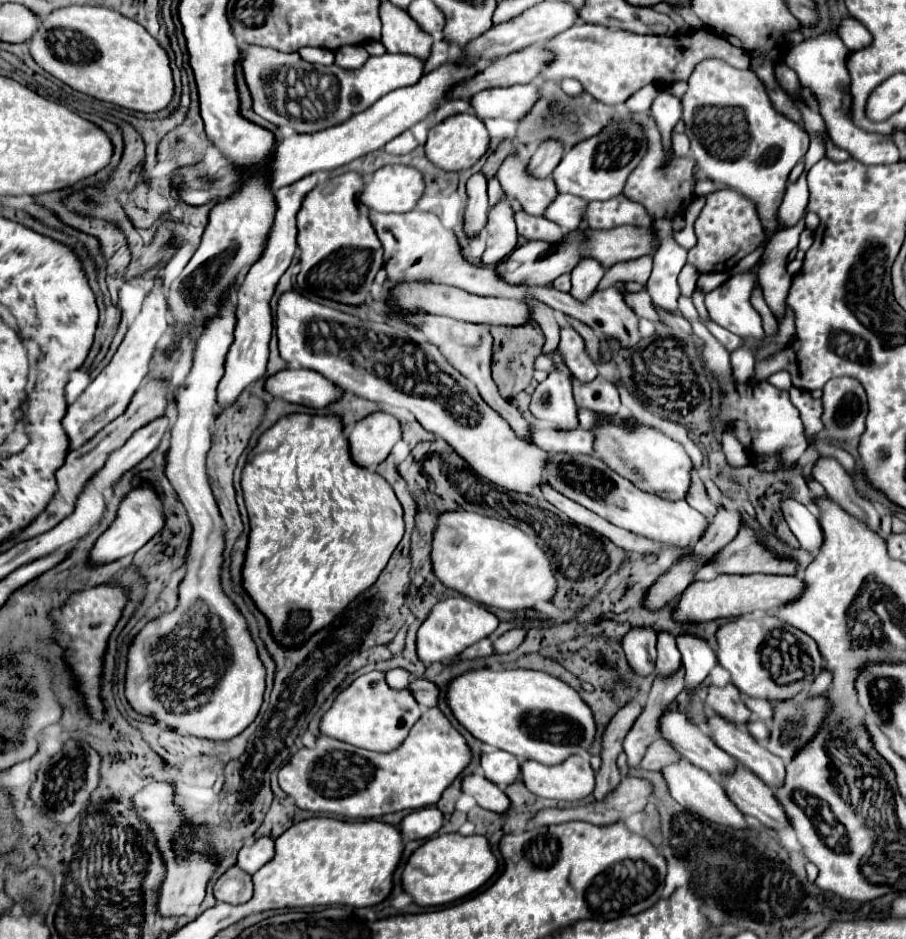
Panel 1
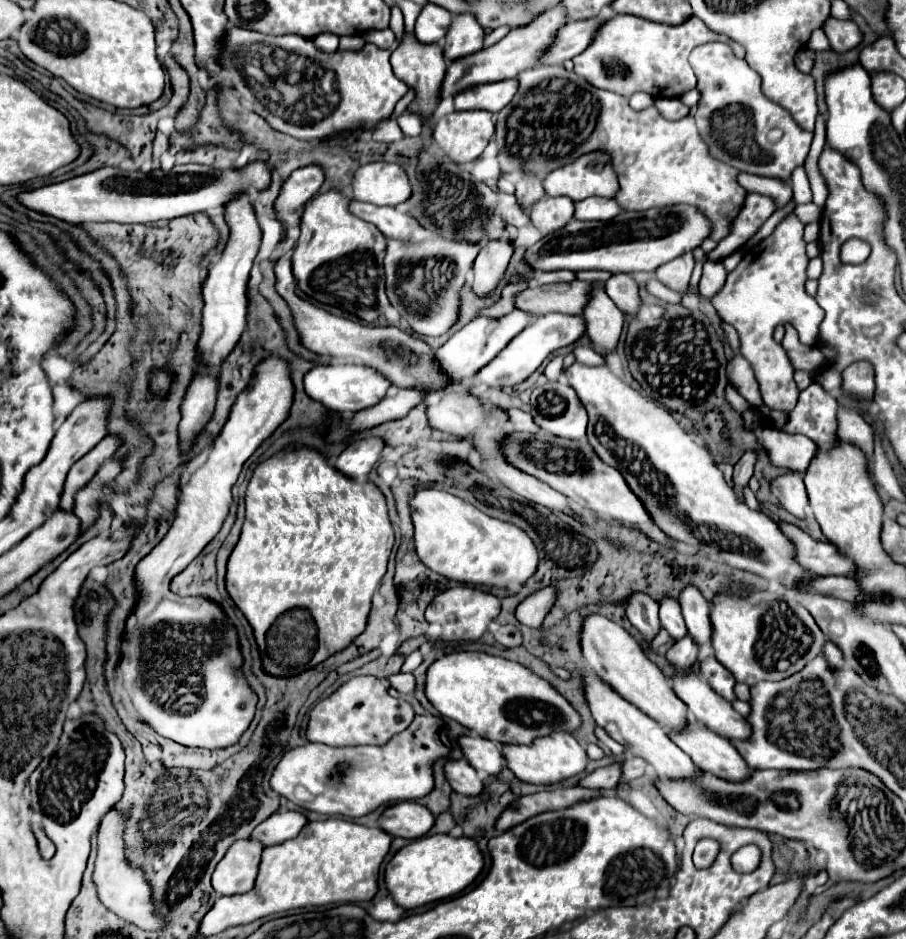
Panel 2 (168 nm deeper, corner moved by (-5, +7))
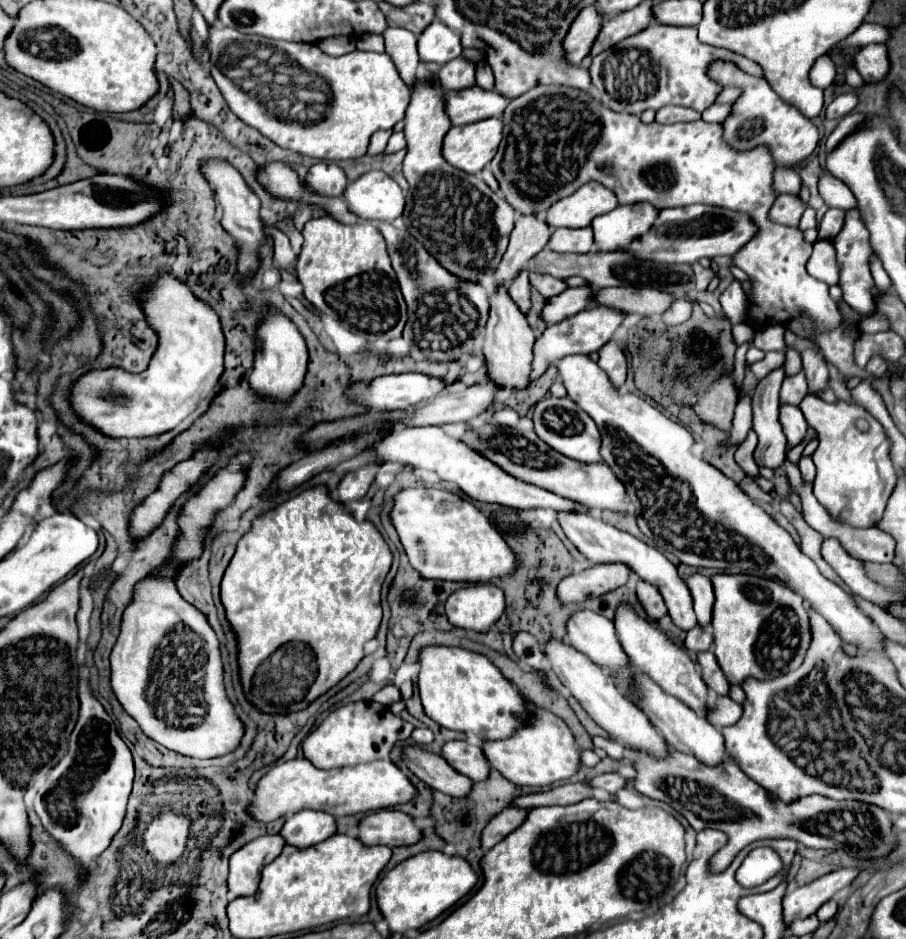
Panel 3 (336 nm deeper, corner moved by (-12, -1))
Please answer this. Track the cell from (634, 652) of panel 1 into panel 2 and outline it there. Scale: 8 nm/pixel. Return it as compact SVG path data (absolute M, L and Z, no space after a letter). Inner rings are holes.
M633 592L627 598L627 618L637 630L641 630L647 636L647 640L651 640L661 628L659 602L643 592Z

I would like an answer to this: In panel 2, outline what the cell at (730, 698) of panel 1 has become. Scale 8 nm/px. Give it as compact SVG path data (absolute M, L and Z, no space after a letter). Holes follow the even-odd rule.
M709 656L701 662L701 674L707 678L709 686L721 694L725 700L733 702L735 700L735 692L733 692L733 686L735 686L735 678L733 674L715 660L715 656Z

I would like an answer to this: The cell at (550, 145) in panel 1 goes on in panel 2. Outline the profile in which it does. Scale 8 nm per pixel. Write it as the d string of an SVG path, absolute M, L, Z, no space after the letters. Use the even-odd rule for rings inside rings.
M521 176L521 180L515 186L515 196L517 196L517 204L523 210L529 210L545 196L545 190L541 180L533 180L533 176Z

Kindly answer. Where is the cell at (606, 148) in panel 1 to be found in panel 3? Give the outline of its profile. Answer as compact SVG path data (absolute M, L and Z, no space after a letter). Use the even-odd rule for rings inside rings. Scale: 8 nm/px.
M588 182L572 192L572 196L552 204L552 208L548 208L546 222L552 228L582 228L590 226L594 216L606 214L616 206L616 194L610 188L604 188L604 184Z

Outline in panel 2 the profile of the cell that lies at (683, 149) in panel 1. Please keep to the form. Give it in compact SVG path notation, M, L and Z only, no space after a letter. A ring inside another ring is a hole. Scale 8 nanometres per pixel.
M655 100L655 108L667 118L667 120L681 120L689 114L689 106L685 106L681 100Z

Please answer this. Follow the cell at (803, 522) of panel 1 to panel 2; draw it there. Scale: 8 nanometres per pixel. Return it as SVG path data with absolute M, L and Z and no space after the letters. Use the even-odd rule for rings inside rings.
M785 472L771 480L771 492L779 498L781 506L791 512L797 518L805 518L805 506L807 506L807 492L803 484L801 472Z

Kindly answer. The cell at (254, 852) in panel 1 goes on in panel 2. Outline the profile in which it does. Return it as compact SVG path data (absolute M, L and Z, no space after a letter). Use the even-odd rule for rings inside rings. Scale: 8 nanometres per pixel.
M289 810L285 814L275 812L273 816L269 816L269 820L261 822L253 830L251 838L261 840L263 846L281 844L281 842L285 842L289 838L295 838L303 830L305 824L307 824L307 816L301 814L301 812L293 812L293 810Z

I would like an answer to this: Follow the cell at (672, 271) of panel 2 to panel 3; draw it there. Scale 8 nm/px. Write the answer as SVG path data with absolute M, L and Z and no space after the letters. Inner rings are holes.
M696 262L696 264L692 264L692 272L694 272L694 278L696 278L696 290L698 290L698 292L706 290L708 282L714 278L714 272L712 272L712 270L702 268L698 262Z

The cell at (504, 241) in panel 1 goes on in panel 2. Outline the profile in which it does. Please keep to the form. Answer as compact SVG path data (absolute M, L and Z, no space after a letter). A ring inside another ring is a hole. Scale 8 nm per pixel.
M493 240L493 244L487 244L487 248L479 252L473 266L473 290L479 298L491 298L505 282L511 254L513 246L509 240Z

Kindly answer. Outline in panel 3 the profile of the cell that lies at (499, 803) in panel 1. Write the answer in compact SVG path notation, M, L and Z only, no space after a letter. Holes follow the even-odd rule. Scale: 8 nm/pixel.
M416 746L406 748L404 756L406 756L404 758L406 766L434 790L440 790L440 792L444 792L448 796L456 796L456 798L468 796L468 786L472 786L474 782L468 780L468 776L458 774L442 756L422 752Z

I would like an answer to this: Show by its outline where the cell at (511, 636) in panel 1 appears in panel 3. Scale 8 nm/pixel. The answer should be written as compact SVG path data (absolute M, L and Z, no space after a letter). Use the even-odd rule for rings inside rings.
M594 564L584 572L572 574L558 584L558 602L584 602L626 584L630 568L624 564Z

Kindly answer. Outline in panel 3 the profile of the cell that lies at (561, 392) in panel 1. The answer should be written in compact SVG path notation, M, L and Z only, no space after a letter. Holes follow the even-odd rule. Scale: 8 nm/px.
M548 396L544 400L540 400L534 406L534 428L536 434L556 452L572 458L572 460L580 460L580 462L598 462L600 458L600 432L594 424L594 420L582 410L578 408L578 404L570 398L556 398L556 396Z

